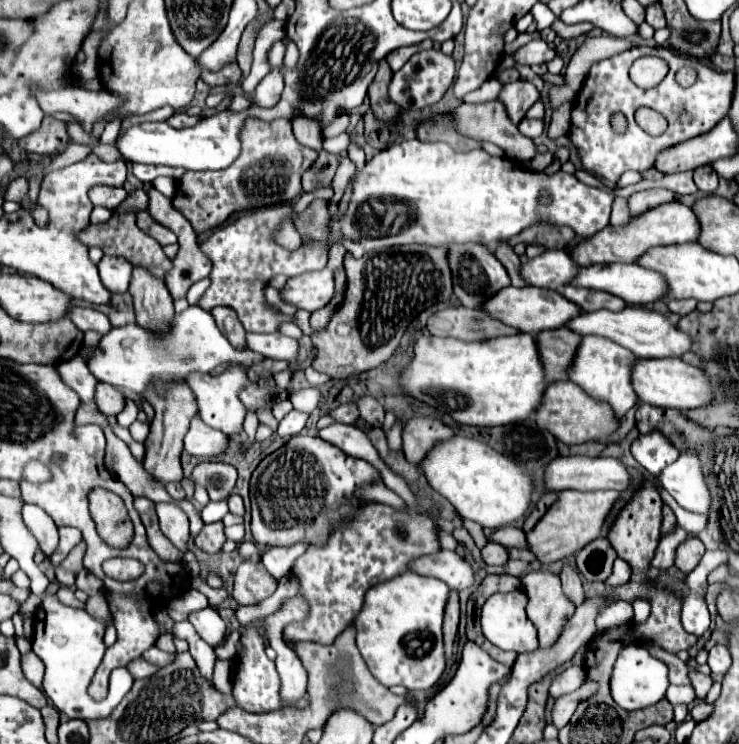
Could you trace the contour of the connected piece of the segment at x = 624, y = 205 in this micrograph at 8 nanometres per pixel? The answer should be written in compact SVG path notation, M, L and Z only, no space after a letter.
M616 198L614 204L612 204L612 218L610 218L610 222L612 224L624 224L628 218L630 218L628 198Z

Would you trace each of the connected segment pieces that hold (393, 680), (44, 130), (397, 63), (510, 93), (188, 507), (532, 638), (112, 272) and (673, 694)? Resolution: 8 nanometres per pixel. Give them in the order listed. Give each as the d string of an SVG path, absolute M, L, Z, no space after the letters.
M402 572L400 576L396 576L396 580L386 580L384 584L376 584L376 588L370 588L368 596L364 596L364 608L360 610L360 616L356 618L354 624L356 644L372 676L380 684L388 688L402 684L408 690L428 690L438 682L446 666L444 642L442 642L442 618L444 618L448 592L450 588L436 578L426 578L416 572Z
M44 116L42 126L36 132L32 132L32 136L26 136L20 140L20 146L24 150L40 154L40 156L50 156L66 144L68 144L66 124L52 116Z
M406 46L406 48L398 48L398 50L394 50L392 54L388 54L386 60L388 60L392 72L398 72L398 70L406 64L406 60L410 60L410 56L412 56L416 50L420 50L420 48L418 48L418 46Z
M516 80L516 82L506 84L498 98L506 104L510 120L514 124L518 124L526 116L528 108L540 98L540 94L538 94L538 90L536 90L536 86L532 82Z
M180 500L178 504L182 506L182 510L184 510L184 512L188 514L188 518L190 518L190 532L192 532L192 534L194 534L194 532L200 532L202 526L204 526L204 522L202 522L200 514L196 512L196 508L194 508L188 500Z
M524 590L492 594L484 602L482 612L480 612L480 624L486 639L492 644L496 644L498 648L512 650L516 654L536 650L536 628L534 628L534 624L526 616L526 604L528 604L528 596L526 596Z
M104 256L98 264L100 280L112 294L124 294L128 292L130 278L132 278L132 264L128 260Z
M670 684L668 692L666 692L666 698L672 704L690 704L690 702L694 702L696 694L694 694L692 686L674 686L674 684Z

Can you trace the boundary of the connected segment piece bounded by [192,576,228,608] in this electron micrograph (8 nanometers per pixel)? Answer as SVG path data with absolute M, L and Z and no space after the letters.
M200 576L192 580L192 586L194 586L196 590L200 590L200 592L208 598L208 606L212 606L212 608L220 606L220 604L228 598L228 592L226 592L224 588L210 588Z

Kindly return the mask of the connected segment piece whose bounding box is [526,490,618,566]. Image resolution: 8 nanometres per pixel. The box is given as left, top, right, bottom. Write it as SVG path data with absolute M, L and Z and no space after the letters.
M564 490L560 492L560 498L550 506L550 510L540 518L540 522L530 532L526 532L526 542L530 546L530 552L544 566L580 552L588 542L600 536L600 528L616 498L618 498L616 490L598 490L598 492Z

